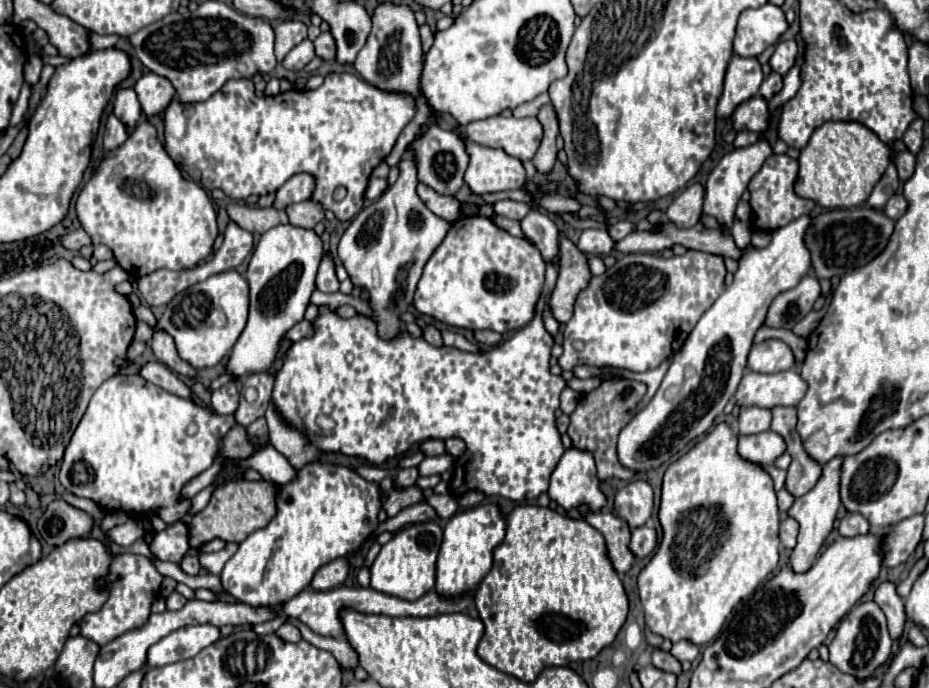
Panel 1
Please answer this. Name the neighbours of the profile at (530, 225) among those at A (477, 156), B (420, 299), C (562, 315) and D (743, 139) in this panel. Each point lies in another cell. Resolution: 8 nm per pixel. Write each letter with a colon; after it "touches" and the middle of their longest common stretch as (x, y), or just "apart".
A: apart
B: touches (539, 252)
C: touches (558, 245)
D: apart

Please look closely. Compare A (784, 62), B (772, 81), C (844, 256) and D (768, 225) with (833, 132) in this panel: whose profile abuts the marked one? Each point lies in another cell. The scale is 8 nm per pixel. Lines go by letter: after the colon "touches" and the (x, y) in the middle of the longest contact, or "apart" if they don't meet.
A: apart
B: apart
C: touches (846, 207)
D: touches (794, 184)

